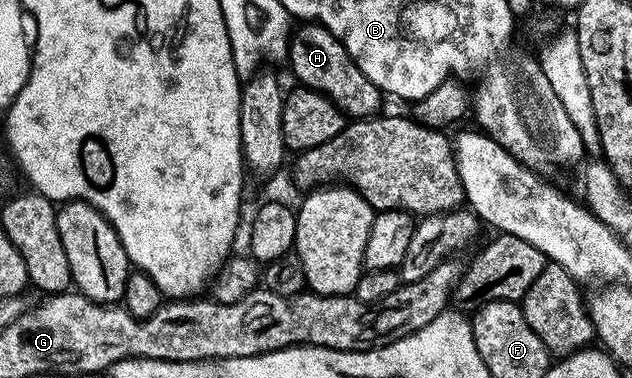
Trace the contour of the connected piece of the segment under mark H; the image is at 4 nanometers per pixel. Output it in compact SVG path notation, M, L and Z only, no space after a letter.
M304 21L293 30L286 63L292 66L297 84L325 95L345 117L358 120L375 116L381 110L382 92L376 88L374 81L370 81L370 77L366 77L366 73L362 73L362 69L358 69L354 57L346 53L342 41L338 41L338 37L334 37L334 33L320 23Z

